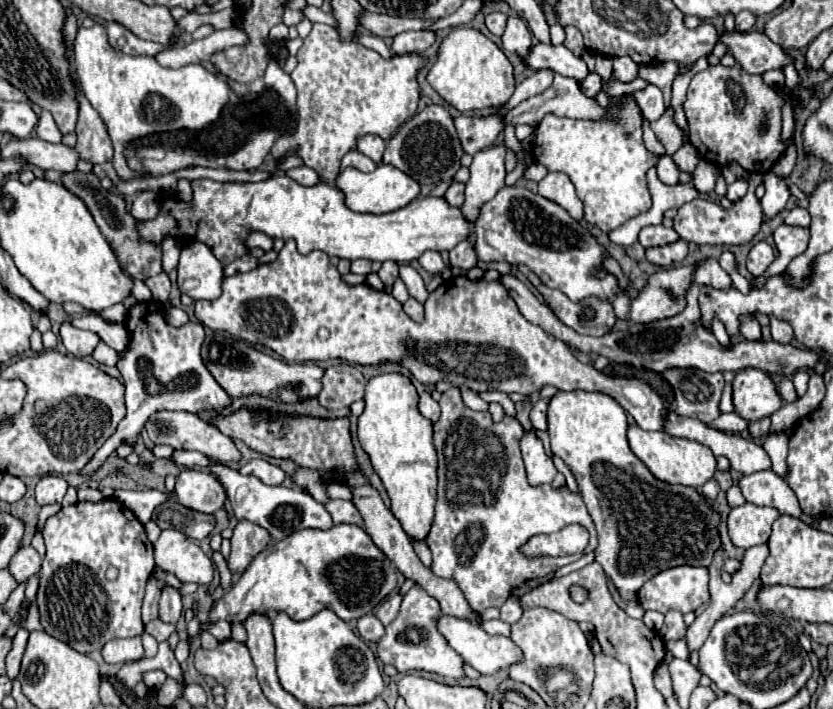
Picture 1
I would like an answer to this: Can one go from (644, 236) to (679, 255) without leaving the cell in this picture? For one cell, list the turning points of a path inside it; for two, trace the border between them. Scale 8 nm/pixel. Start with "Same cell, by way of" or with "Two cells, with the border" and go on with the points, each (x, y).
Two cells, with the border (646, 248), (669, 245), (669, 243), (675, 243), (675, 241), (679, 241), (679, 239), (681, 239)

